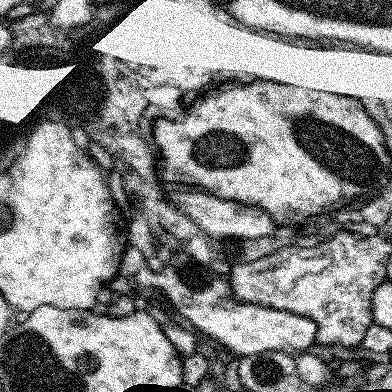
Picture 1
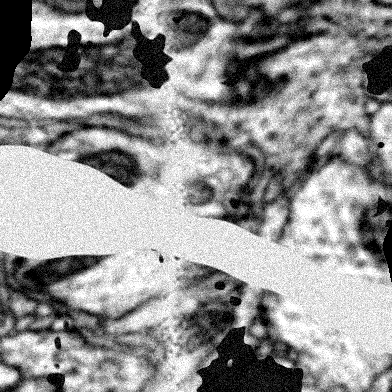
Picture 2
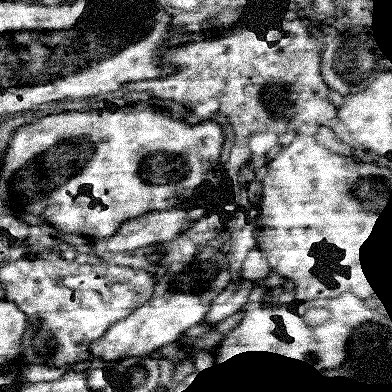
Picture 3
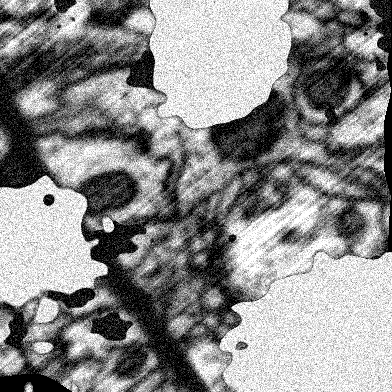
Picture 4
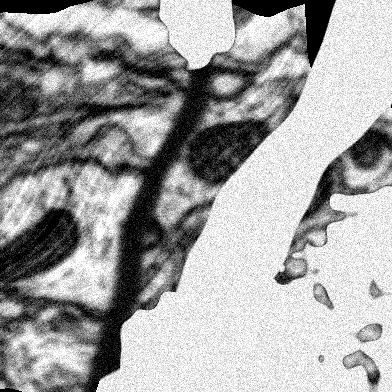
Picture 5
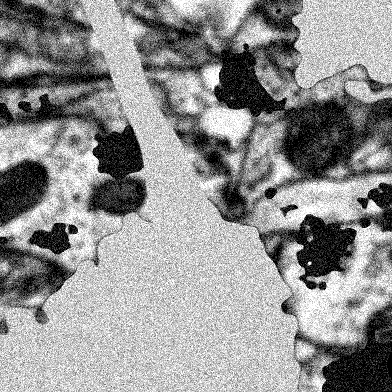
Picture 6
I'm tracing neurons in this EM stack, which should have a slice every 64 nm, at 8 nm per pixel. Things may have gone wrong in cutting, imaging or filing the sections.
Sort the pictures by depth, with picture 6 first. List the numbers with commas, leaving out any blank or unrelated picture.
6, 5, 4, 1, 3, 2

